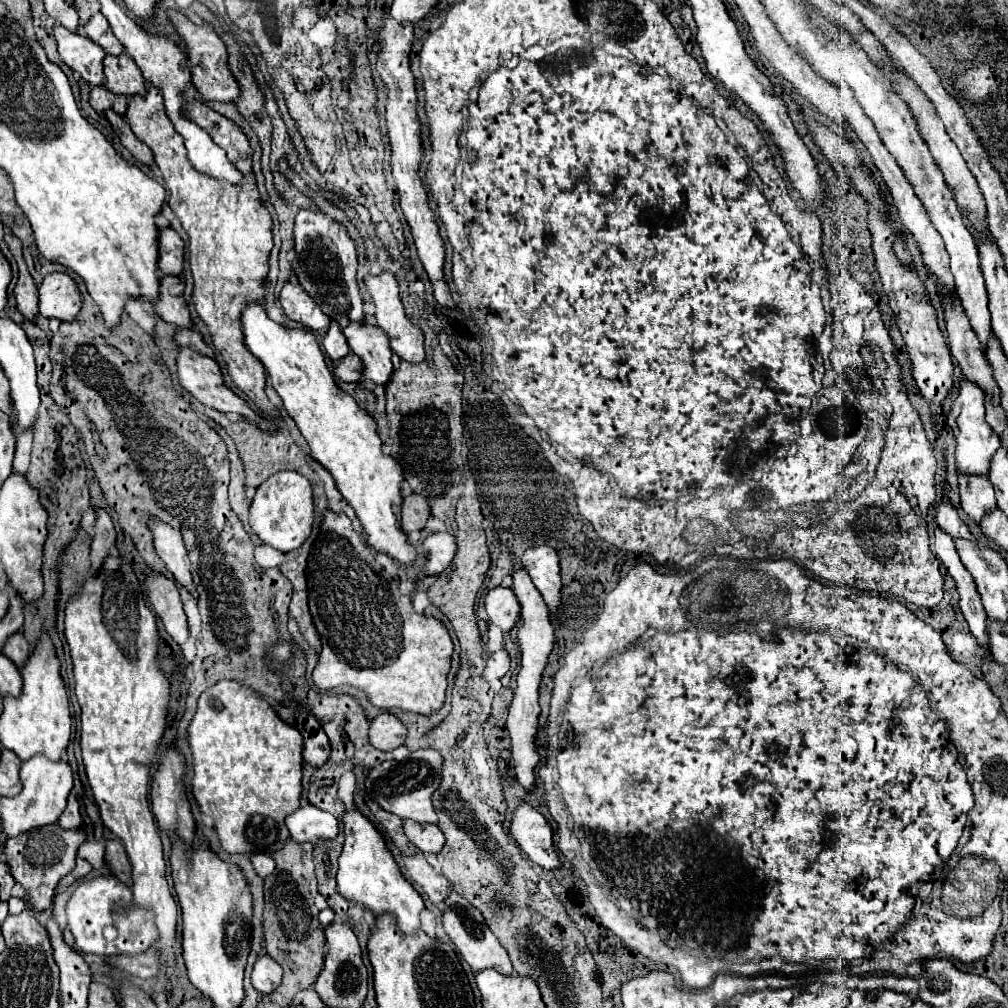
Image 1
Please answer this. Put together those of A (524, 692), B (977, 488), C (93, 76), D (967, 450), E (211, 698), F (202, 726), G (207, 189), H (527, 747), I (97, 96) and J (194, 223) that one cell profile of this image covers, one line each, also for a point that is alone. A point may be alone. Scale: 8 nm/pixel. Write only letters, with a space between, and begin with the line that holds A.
A H
B
C
D
E F
G J
I

